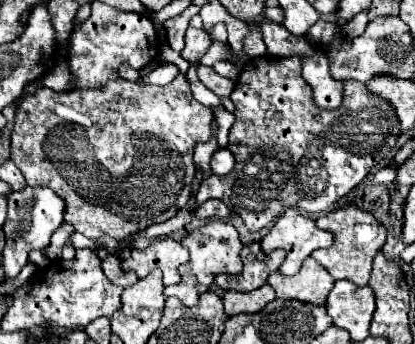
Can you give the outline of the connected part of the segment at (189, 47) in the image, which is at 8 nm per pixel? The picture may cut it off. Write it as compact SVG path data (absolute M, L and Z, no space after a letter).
M188 27L187 35L185 35L185 49L181 51L181 55L187 61L199 61L209 47L211 47L211 37L205 31Z

